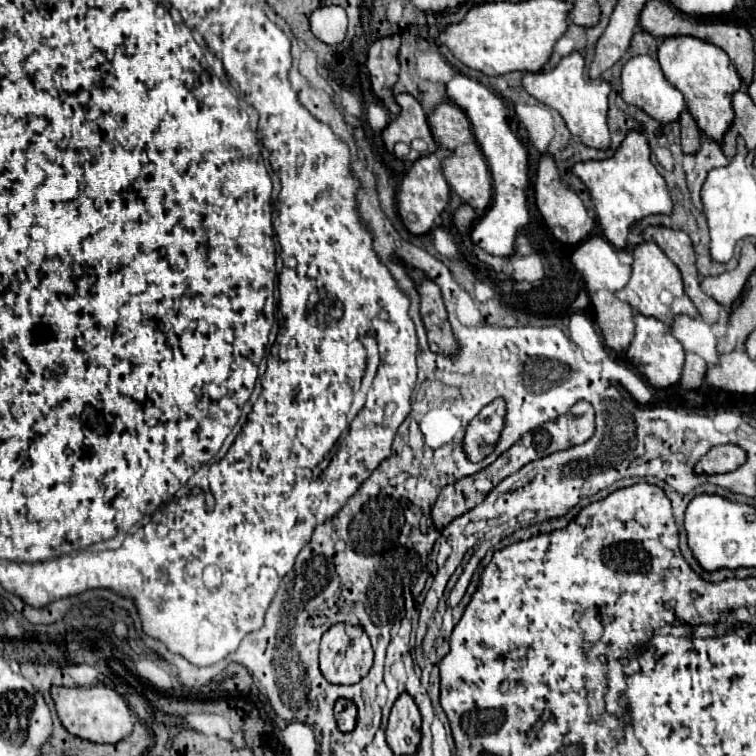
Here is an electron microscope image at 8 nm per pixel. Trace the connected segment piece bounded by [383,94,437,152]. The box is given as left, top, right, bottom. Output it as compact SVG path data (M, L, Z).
M397 94L395 100L401 106L401 114L393 122L389 122L389 126L383 130L383 142L385 142L387 150L393 152L393 146L397 142L411 144L415 138L423 138L429 146L427 152L435 152L437 144L431 136L427 116L425 116L419 100L413 98L411 94Z

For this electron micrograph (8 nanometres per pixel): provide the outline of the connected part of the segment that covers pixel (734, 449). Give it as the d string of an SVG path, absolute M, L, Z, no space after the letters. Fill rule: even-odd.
M715 446L711 448L697 464L695 464L695 474L725 474L725 472L733 472L735 468L739 468L745 462L745 452L739 446Z

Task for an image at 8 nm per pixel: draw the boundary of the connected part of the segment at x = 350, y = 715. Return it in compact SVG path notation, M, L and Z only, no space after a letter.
M339 698L335 704L335 720L341 732L351 732L357 724L357 706L347 698Z

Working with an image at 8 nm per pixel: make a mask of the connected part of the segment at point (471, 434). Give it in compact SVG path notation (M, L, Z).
M497 398L469 422L463 442L471 462L481 462L493 452L493 446L497 444L497 438L501 438L501 430L505 426L505 414L505 400Z

